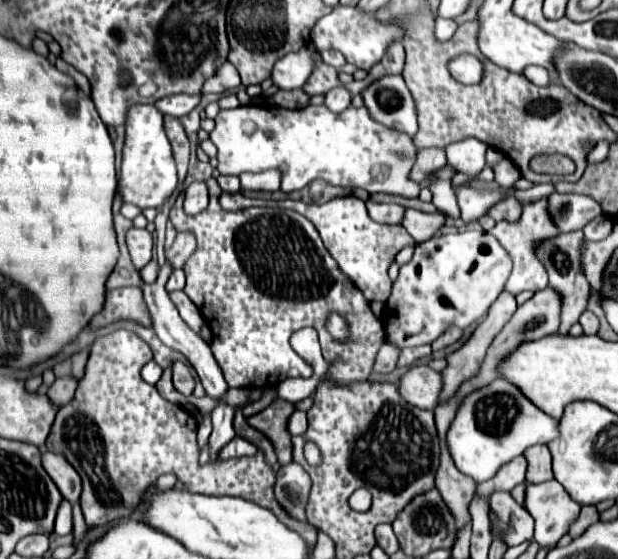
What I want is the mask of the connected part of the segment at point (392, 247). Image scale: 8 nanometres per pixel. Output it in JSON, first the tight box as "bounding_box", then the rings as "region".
{"bounding_box":[280,197,414,303],"region":[[[336,197],[322,205],[308,205],[302,201],[280,201],[284,209],[294,209],[304,215],[312,225],[318,229],[324,247],[336,259],[340,269],[360,287],[368,301],[382,301],[386,303],[392,289],[392,281],[388,277],[388,269],[394,263],[394,257],[400,249],[414,245],[414,239],[402,225],[382,225],[368,217],[366,203],[356,197]]]}

